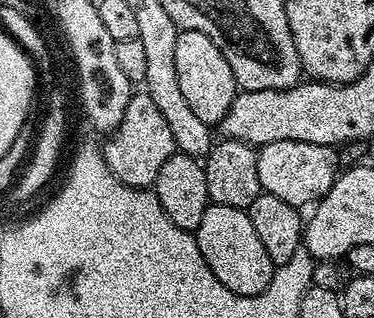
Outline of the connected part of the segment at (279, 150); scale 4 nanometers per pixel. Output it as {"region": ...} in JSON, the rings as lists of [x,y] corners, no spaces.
{"region":[[[273,141],[258,148],[257,177],[261,181],[263,191],[273,197],[281,197],[289,205],[300,209],[305,205],[314,205],[323,198],[335,183],[337,166],[336,152],[330,147],[313,145],[305,141]]]}

